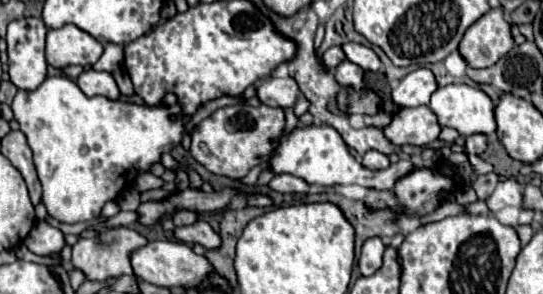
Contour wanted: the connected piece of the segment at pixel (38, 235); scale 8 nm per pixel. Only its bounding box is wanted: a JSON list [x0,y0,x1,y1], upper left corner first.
[23,222,65,256]

